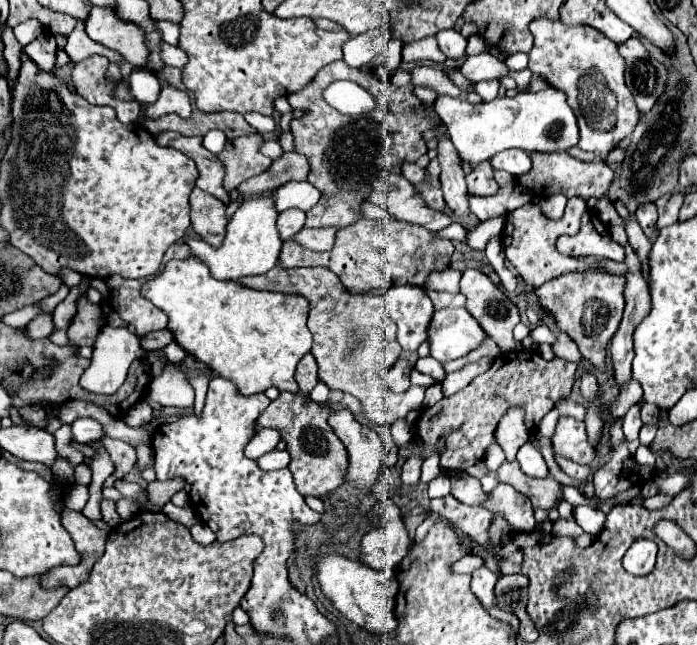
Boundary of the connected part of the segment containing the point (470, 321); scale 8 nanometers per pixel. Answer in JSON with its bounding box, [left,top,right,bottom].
[429,307,487,363]

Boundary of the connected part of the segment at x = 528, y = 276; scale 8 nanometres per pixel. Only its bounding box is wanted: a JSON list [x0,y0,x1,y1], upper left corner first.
[503,199,627,287]

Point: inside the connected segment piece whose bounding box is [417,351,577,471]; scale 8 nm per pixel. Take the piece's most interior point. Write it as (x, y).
(468, 419)

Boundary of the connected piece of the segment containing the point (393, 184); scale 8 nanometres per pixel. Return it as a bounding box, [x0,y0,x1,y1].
[369,175,451,231]

